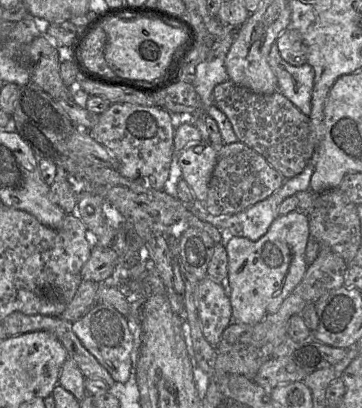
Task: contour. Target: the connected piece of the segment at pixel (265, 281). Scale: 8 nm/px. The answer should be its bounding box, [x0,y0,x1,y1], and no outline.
[225,211,310,324]

